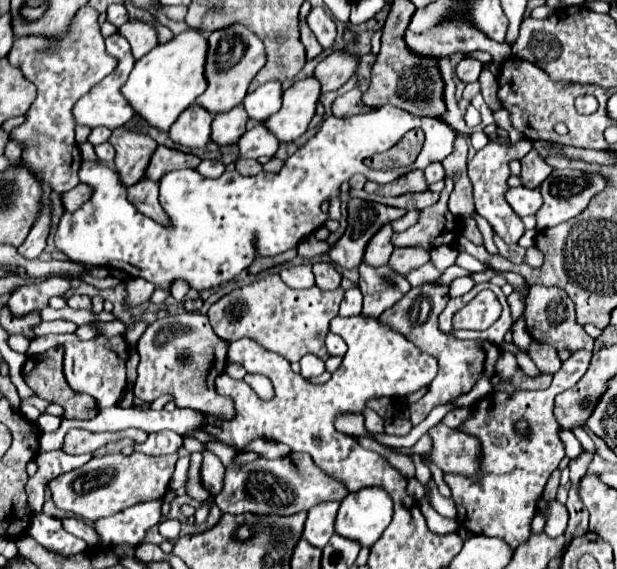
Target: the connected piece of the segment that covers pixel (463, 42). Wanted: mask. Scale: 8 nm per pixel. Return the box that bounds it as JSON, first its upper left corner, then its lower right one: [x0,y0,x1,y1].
[404,25,510,63]

